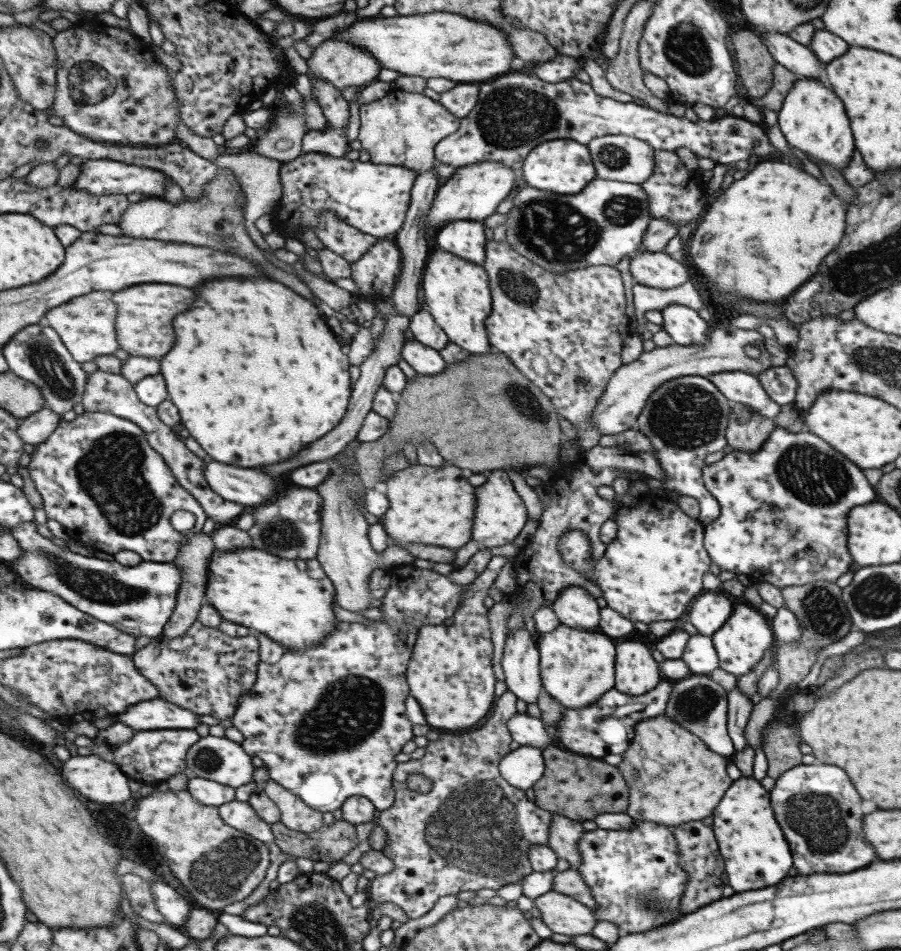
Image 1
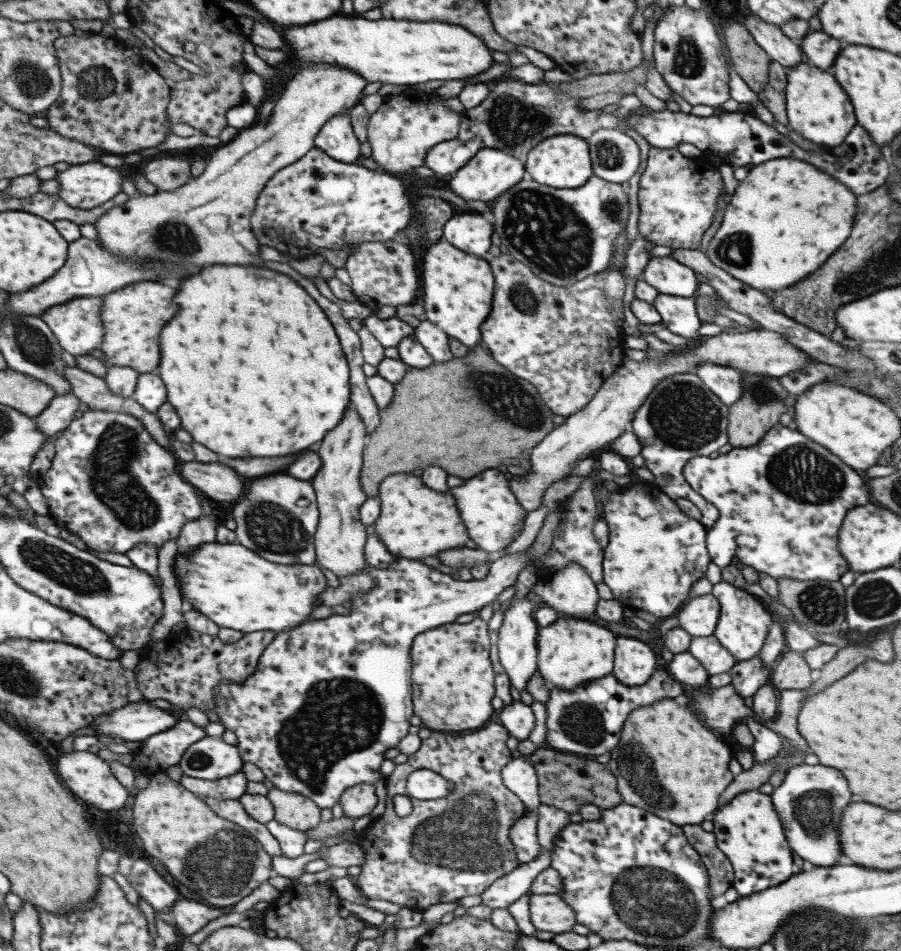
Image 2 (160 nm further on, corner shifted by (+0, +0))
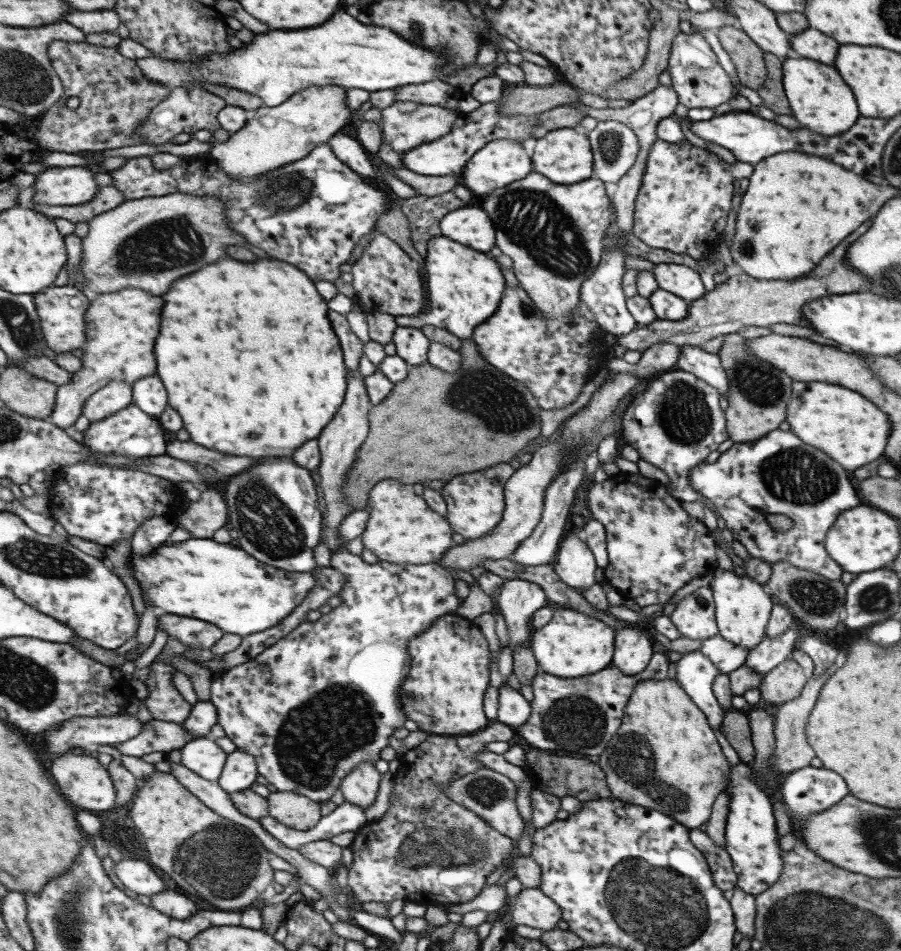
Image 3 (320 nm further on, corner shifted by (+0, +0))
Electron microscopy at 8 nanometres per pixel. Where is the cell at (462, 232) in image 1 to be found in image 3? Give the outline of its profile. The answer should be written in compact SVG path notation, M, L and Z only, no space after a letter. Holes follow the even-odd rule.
M466 204L450 210L439 221L441 235L489 255L494 245L495 228L487 213L475 204Z

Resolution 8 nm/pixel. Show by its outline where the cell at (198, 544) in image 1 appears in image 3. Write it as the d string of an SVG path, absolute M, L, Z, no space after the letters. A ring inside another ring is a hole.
M207 484L199 488L199 499L185 503L178 526L185 528L190 536L211 536L227 522L228 510L221 492Z

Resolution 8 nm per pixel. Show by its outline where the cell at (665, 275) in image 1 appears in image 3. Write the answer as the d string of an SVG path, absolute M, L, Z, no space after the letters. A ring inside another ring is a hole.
M655 264L651 269L661 290L678 296L687 303L703 296L703 284L697 270L680 264Z

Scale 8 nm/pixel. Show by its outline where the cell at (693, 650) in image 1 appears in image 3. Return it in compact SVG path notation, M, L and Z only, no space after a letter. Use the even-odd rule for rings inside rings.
M715 634L711 638L701 640L699 651L709 658L720 673L728 674L744 664L749 650Z

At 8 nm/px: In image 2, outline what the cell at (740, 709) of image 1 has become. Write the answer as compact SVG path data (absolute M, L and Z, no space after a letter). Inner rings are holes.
M758 654L749 660L737 661L727 673L732 680L730 685L743 700L768 683L769 672Z

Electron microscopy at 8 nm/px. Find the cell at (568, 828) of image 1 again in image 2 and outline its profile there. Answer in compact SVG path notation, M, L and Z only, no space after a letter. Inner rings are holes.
M540 804L536 809L536 836L539 845L548 851L553 849L553 838L570 824L569 816L559 808Z

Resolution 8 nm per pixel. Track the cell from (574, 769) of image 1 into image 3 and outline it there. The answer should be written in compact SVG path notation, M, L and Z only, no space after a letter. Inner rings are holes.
M530 748L525 754L523 771L530 780L533 789L551 793L560 800L571 796L579 801L610 799L610 790L606 785L603 771L596 763L584 757L568 757L560 753L550 753Z

